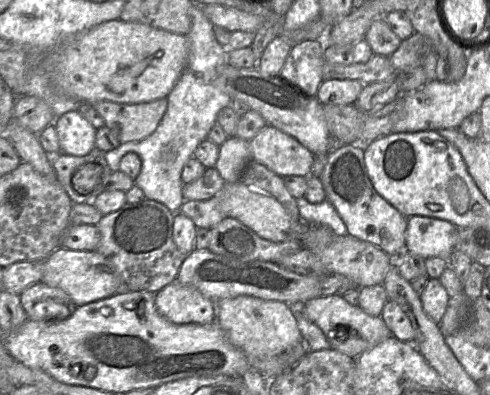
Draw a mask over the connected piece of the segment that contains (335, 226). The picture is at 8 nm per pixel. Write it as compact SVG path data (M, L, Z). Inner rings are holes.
M304 197L296 200L299 215L306 224L320 224L329 227L339 236L348 235L347 228L336 211L335 207L329 200L313 204Z

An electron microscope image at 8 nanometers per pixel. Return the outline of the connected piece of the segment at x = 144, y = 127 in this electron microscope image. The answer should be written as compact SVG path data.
M167 99L138 104L99 101L92 106L120 143L137 142L151 135L167 110Z

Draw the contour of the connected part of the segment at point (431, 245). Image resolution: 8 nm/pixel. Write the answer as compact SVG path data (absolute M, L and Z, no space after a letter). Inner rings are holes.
M414 215L408 217L406 251L424 259L447 257L455 248L458 228L449 221Z

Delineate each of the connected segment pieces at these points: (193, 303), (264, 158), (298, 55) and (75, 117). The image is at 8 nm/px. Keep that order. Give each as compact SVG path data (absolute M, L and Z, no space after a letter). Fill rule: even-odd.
M171 282L155 293L160 315L174 324L208 324L216 319L216 303L194 287Z
M267 125L249 143L252 160L280 177L311 175L315 156L281 130Z
M305 40L294 44L279 73L284 81L309 97L315 97L322 83L324 43Z
M77 110L55 118L53 122L60 151L72 156L85 156L95 148L96 130Z

